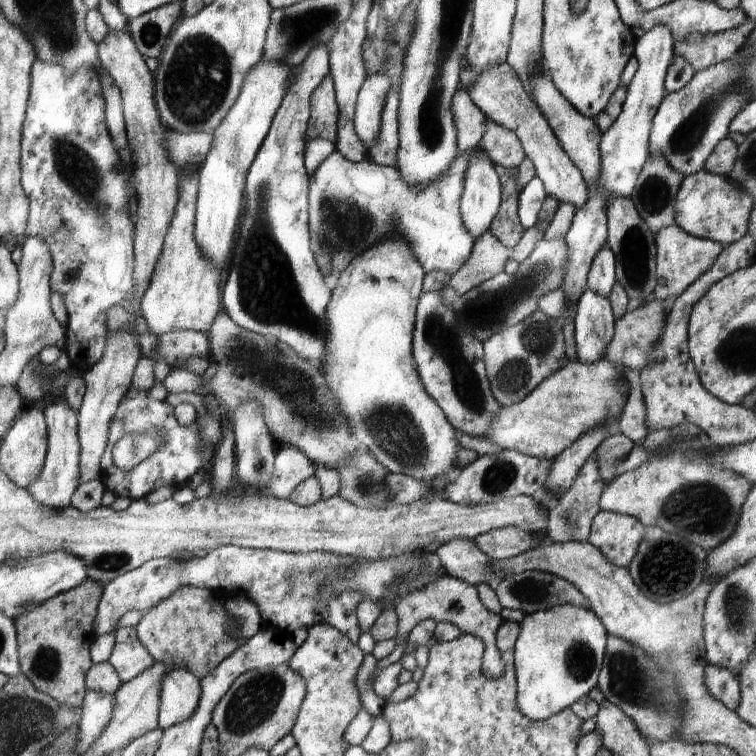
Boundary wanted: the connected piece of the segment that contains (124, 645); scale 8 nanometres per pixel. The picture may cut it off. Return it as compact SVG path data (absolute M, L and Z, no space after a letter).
M121 628L117 632L117 644L111 664L121 674L123 683L138 679L158 662L138 636L138 628Z

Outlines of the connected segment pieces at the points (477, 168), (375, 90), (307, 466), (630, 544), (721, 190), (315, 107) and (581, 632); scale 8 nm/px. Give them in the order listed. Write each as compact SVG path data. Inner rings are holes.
M476 148L479 152L473 157L466 170L464 195L461 197L460 212L464 220L465 228L470 234L480 239L493 225L497 219L501 207L503 190L501 188L500 176L484 150Z
M379 71L368 75L359 89L353 126L358 139L367 150L366 158L369 158L368 149L375 144L381 130L381 112L391 90L391 84L387 74Z
M277 443L273 478L265 486L264 494L290 499L293 492L315 472L316 465L300 449Z
M600 510L591 525L589 544L600 549L607 560L614 565L628 569L644 539L645 530L646 528L632 516Z
M706 170L683 178L674 204L675 225L691 236L717 241L726 246L737 243L748 234L753 196L746 193L728 176L714 175Z
M327 75L311 98L311 116L306 136L308 141L325 139L330 143L337 140L337 120L340 118L336 100L336 86L331 75Z
M571 603L557 605L550 609L526 613L522 624L522 640L518 642L518 681L517 681L517 700L522 700L522 712L526 712L526 717L531 720L545 720L566 708L572 707L581 698L586 697L595 688L600 680L601 668L605 663L605 653L608 651L608 630L602 625L601 618L590 608L580 607Z

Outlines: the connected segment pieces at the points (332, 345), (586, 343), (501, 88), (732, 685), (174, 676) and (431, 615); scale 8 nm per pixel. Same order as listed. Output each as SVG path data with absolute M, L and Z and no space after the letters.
M400 233L354 258L340 273L339 284L327 306L325 320L329 342L322 370L327 390L347 419L351 434L366 450L372 452L390 473L403 473L432 482L436 476L455 474L454 460L459 442L444 410L426 391L414 361L414 324L418 300L424 292L425 274L409 237Z
M587 287L577 303L573 318L572 347L582 363L596 363L604 358L616 332L616 315L608 297Z
M464 60L461 85L469 95L471 102L488 119L516 134L526 157L535 167L534 175L543 183L548 196L558 199L560 203L571 203L575 210L585 204L588 184L584 181L580 170L562 149L545 117L527 96L521 81L507 63L492 67L482 75L476 75Z
M711 666L705 669L705 684L710 695L721 701L728 709L736 711L741 700L739 682L727 669Z
M174 667L162 684L161 729L170 729L195 716L203 694L203 682L186 667Z
M442 573L433 583L420 592L411 591L409 595L402 595L401 599L394 603L394 610L400 624L401 632L396 636L399 643L407 637L407 632L424 620L431 619L436 623L448 622L454 624L460 633L480 637L484 642L486 654L489 656L481 662L481 674L488 680L503 678L505 674L505 660L498 646L495 644L495 635L504 619L500 615L490 613L477 597L477 589L465 581L456 579L449 574Z

